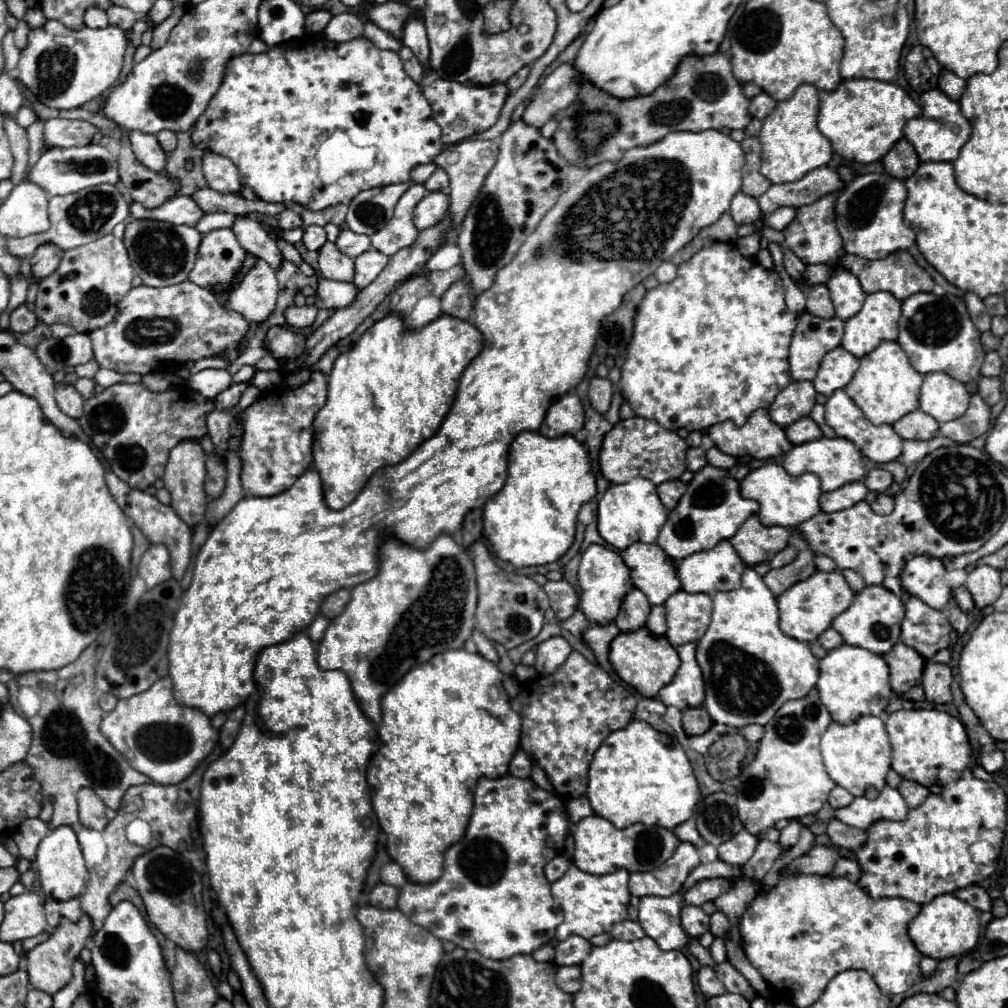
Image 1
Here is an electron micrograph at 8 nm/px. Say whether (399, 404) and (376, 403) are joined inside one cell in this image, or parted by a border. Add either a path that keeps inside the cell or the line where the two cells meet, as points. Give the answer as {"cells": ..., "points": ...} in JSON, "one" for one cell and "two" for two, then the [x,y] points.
{"cells":"one","points":[[388,406]]}

